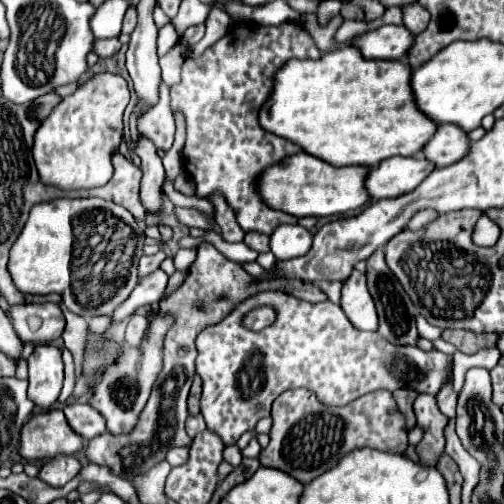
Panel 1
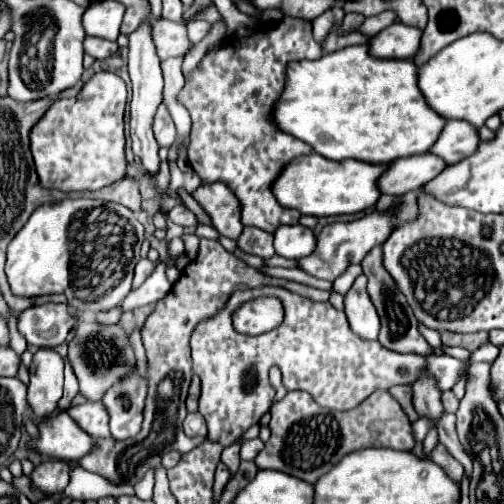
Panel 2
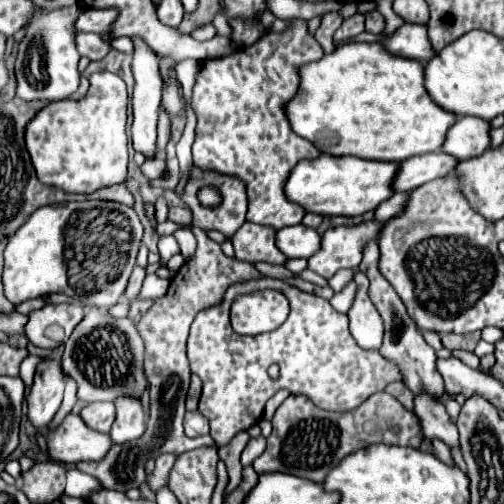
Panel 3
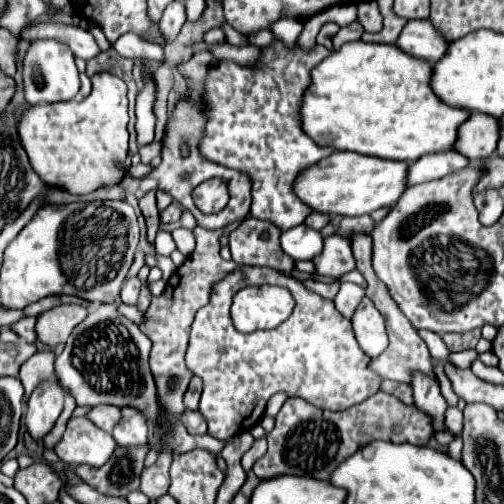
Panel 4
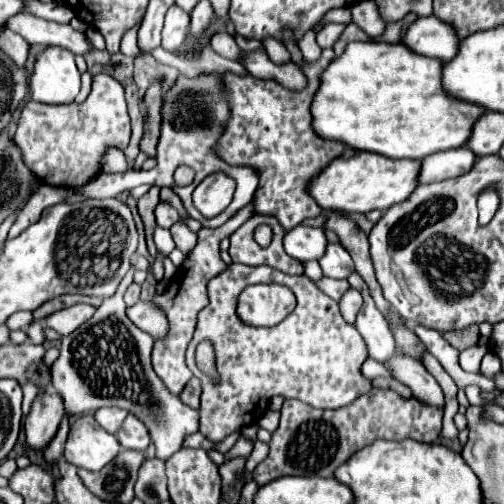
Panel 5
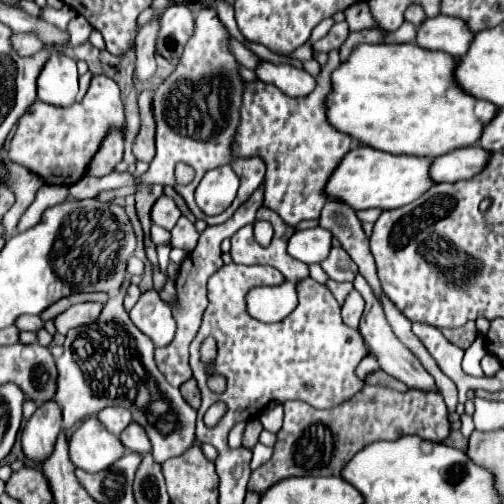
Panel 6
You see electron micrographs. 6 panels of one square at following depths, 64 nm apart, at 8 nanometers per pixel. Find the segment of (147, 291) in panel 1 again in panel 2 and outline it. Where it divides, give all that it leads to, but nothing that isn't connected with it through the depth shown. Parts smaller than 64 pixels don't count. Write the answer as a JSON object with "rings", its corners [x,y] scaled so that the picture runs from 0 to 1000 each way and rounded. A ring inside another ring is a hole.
{"rings":[[[317,524],[302,548],[270,575],[262,575],[250,595],[242,599],[242,619],[254,619],[254,615],[266,615],[274,607],[290,607],[290,603],[306,603],[313,599],[317,591],[325,591],[333,583],[333,575],[341,571],[341,563],[333,560],[329,552],[329,540],[325,540],[325,524]]]}

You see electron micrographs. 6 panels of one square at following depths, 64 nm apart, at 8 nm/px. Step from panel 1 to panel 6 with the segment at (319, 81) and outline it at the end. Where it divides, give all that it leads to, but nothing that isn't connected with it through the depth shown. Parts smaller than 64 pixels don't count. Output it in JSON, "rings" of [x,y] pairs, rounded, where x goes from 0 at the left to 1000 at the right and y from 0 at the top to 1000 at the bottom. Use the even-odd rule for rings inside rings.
{"rings":[[[710,87],[690,119],[675,123],[655,151],[659,183],[643,202],[651,246],[718,290],[786,310],[865,313],[905,294],[940,290],[960,250],[984,230],[984,210],[940,198],[933,187],[917,183],[897,155],[901,135],[905,119],[897,111],[881,103],[845,103],[825,87]]]}

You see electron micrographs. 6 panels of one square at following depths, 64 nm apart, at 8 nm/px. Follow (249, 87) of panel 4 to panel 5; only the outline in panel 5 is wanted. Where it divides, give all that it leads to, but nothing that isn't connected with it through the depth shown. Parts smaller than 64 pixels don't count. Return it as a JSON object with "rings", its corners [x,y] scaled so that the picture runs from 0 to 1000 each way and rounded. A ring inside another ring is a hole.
{"rings":[[[639,99],[627,123],[595,127],[595,143],[611,167],[599,179],[571,179],[548,159],[516,159],[496,147],[472,151],[464,143],[437,147],[452,183],[456,234],[444,246],[437,282],[425,286],[429,310],[456,329],[496,329],[512,341],[512,373],[504,381],[504,421],[544,429],[563,456],[579,456],[607,433],[631,429],[635,409],[611,389],[607,369],[655,317],[675,310],[683,286],[639,278],[619,262],[615,202],[635,167],[639,139],[659,123],[663,99]]]}

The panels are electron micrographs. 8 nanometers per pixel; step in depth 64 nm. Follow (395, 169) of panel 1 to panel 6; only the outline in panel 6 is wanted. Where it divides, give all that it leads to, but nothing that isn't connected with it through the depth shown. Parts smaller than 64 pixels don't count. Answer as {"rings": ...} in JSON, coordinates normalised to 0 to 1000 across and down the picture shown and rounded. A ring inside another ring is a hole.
{"rings":[[[952,290],[909,294],[885,302],[881,310],[865,310],[853,333],[857,361],[909,361],[909,357],[937,353],[964,329],[968,310],[972,306]]]}

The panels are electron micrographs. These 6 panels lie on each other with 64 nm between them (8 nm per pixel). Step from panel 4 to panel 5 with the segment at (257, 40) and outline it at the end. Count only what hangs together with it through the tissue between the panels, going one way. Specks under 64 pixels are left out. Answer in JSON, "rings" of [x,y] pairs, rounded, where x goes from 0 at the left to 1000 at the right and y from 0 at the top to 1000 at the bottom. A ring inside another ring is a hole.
{"rings":[[[532,71],[532,75],[524,75],[524,79],[520,79],[520,87],[540,123],[560,127],[577,121],[575,105],[552,75]]]}

